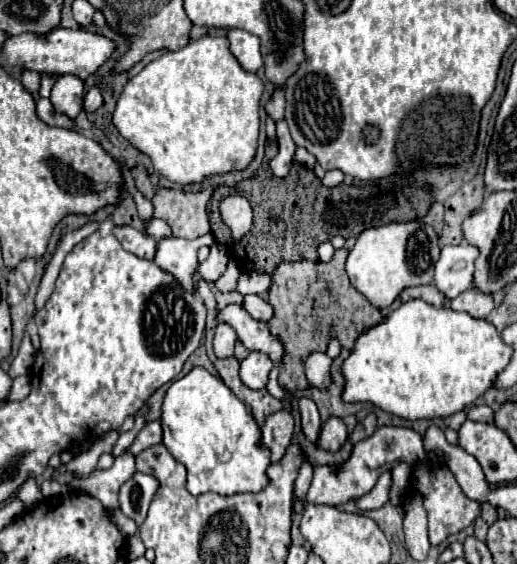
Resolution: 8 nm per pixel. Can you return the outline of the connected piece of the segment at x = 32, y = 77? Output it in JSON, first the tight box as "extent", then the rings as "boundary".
{"extent":[21,70,41,94],"boundary":[[[25,70],[21,74],[21,84],[25,86],[27,92],[37,94],[39,92],[39,84],[41,84],[41,74],[39,72],[33,72],[33,70]]]}

